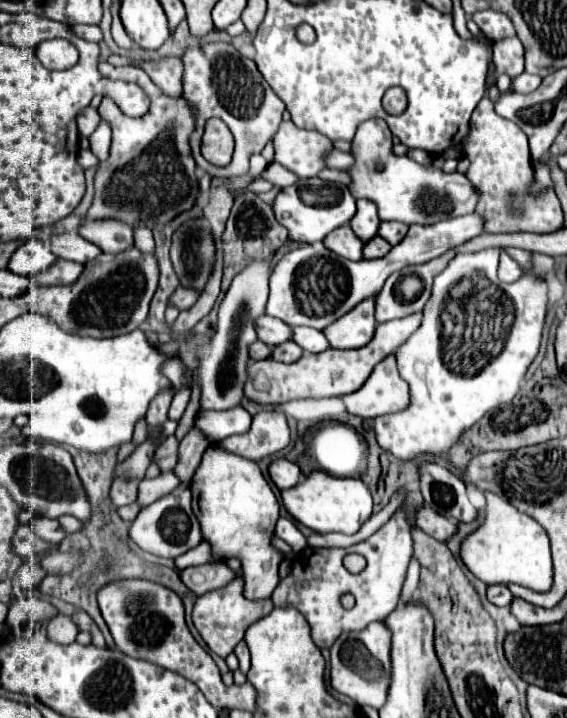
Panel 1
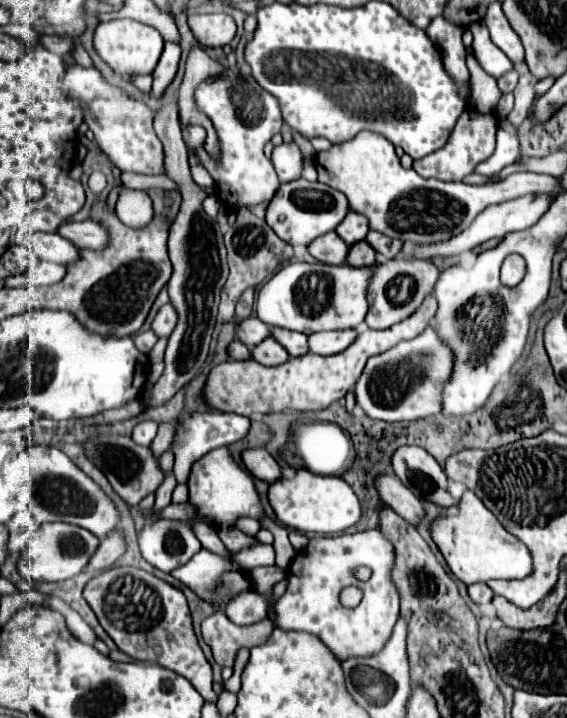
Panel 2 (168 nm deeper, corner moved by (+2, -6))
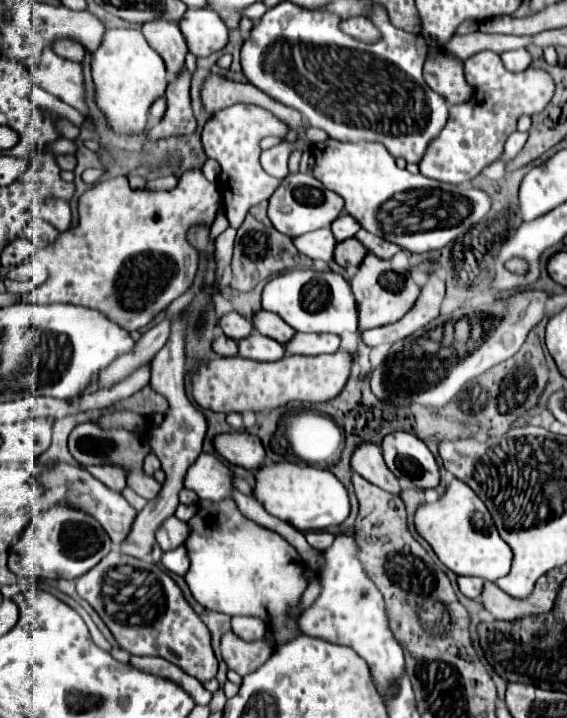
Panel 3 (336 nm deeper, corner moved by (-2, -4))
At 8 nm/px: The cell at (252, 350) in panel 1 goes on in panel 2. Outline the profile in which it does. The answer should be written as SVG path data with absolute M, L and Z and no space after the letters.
M234 339L234 341L228 345L228 355L230 355L232 359L236 359L236 361L248 361L248 359L252 359L250 349L248 349L244 343L240 343L238 339Z

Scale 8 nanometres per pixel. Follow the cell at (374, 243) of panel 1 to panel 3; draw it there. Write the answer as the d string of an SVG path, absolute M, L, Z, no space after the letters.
M346 239L342 243L336 243L334 261L340 267L350 267L350 265L358 267L364 257L366 257L366 249L362 249L362 243L358 239Z

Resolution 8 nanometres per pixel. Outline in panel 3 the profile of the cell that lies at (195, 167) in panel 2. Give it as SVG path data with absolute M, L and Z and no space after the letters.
M210 75L204 89L202 89L202 103L206 107L206 111L214 113L220 111L228 105L236 105L236 103L256 103L258 107L264 107L268 111L272 111L274 115L282 117L292 129L302 129L304 119L296 109L290 109L278 101L274 101L272 97L268 97L266 93L262 93L260 89L256 89L250 83L234 83L234 81L226 81L220 75Z

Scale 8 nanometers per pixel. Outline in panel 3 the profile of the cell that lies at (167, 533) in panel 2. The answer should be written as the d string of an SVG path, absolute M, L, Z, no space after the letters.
M178 547L178 549L174 549L174 551L164 553L162 563L164 563L164 567L166 567L168 571L172 571L172 573L176 573L176 575L186 575L186 571L188 571L188 567L190 567L190 561L188 561L188 557L186 557L186 549L184 549L184 547Z

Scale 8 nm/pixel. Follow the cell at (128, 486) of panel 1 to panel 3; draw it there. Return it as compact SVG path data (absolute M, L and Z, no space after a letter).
M82 423L82 425L78 425L78 427L72 429L72 433L68 437L68 449L70 449L72 457L82 467L86 467L86 465L106 465L106 463L126 467L130 471L128 473L128 487L134 489L146 501L152 501L160 493L162 485L154 477L146 477L142 473L142 461L150 453L150 447L148 447L146 441L138 439L130 431L102 431L94 423Z

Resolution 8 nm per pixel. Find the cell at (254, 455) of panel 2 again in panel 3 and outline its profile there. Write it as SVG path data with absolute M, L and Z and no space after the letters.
M222 433L214 437L216 453L232 465L244 469L258 469L264 459L264 447L256 435L250 433Z

